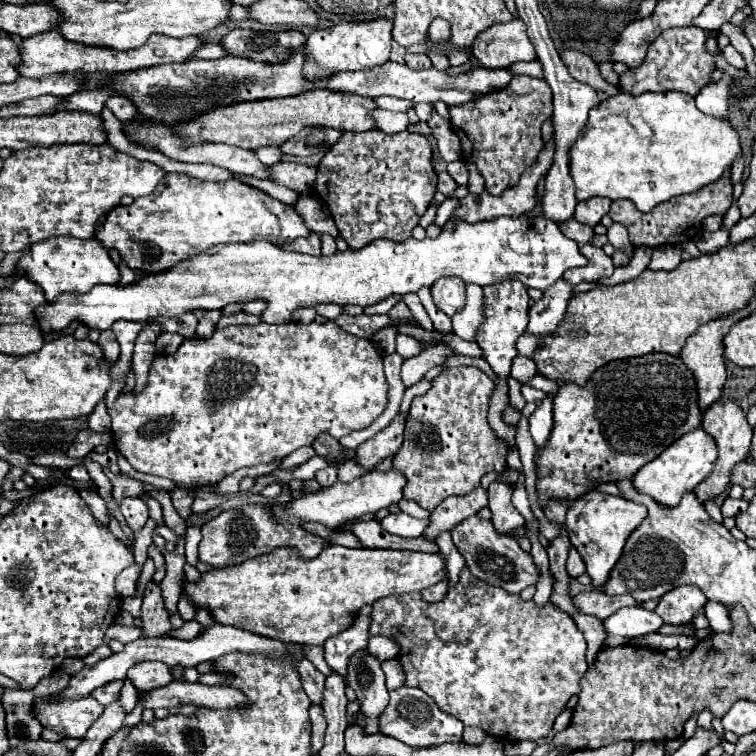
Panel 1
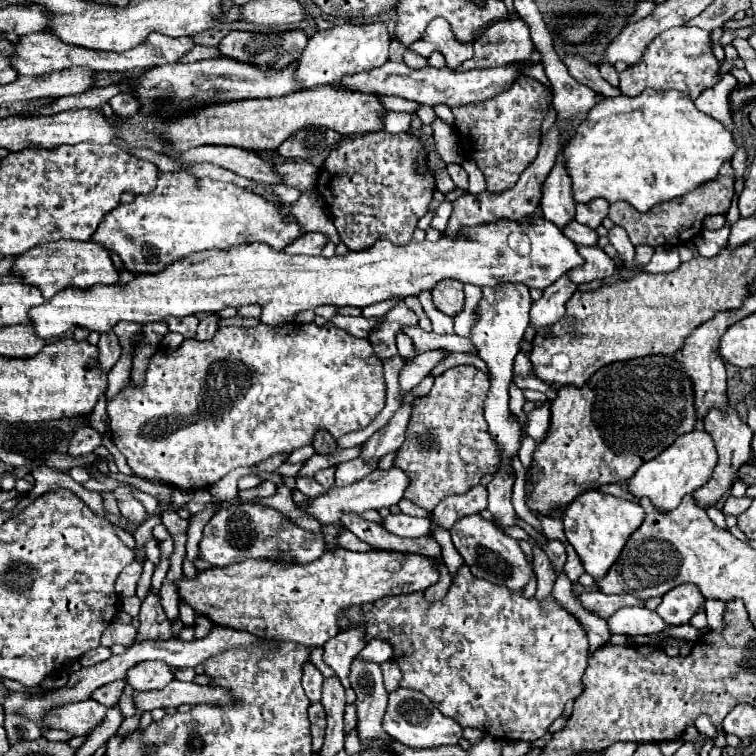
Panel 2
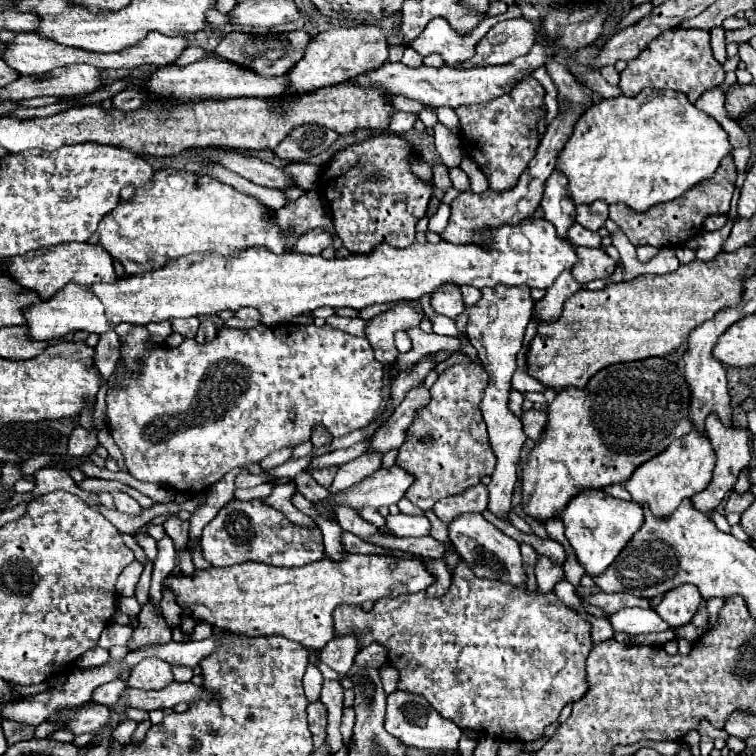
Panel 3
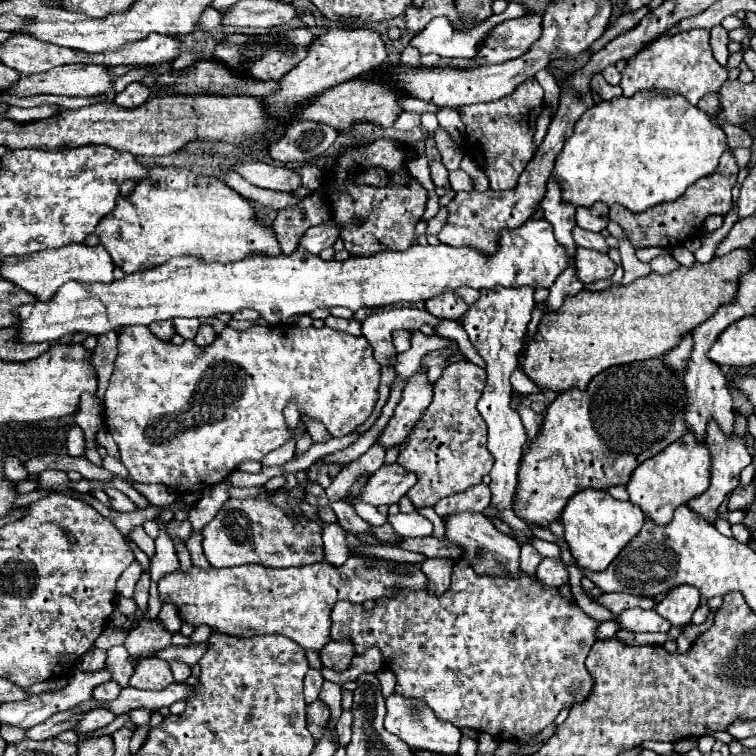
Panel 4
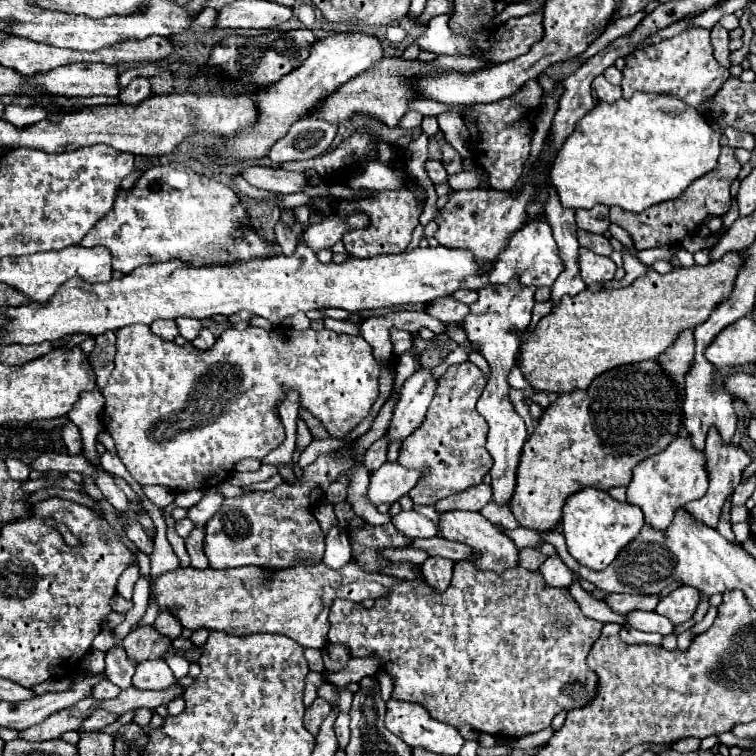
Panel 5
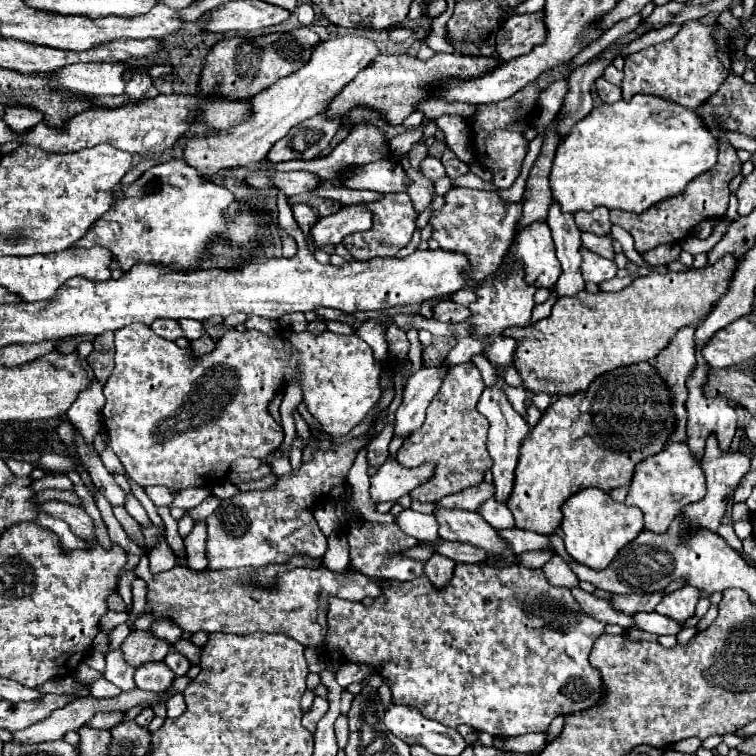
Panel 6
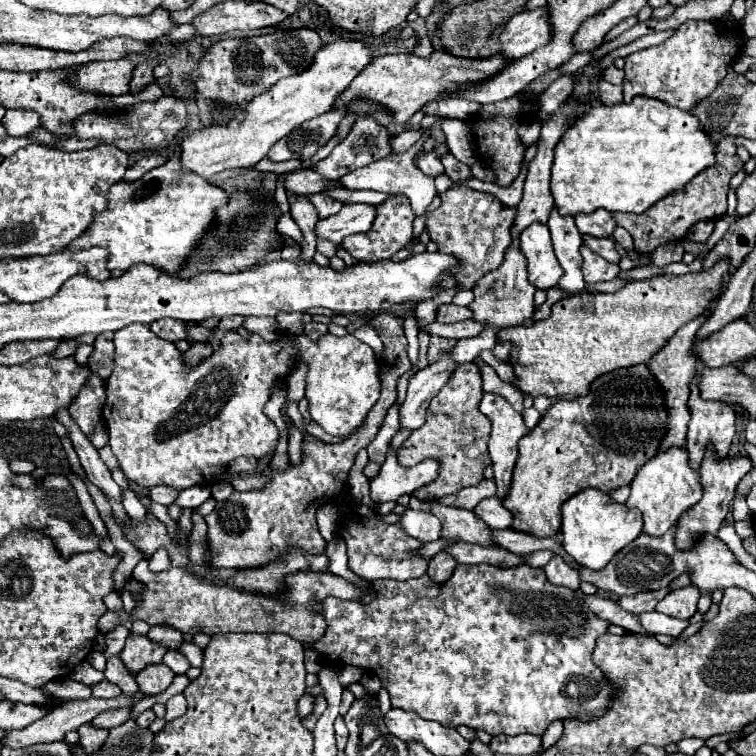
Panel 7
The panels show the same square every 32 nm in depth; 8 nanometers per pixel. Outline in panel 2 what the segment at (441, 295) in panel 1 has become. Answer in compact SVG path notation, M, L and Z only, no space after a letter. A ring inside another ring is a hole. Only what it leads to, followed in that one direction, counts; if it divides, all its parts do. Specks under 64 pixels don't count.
M442 280L442 284L438 284L432 290L432 302L440 312L454 318L464 308L462 282L458 282L458 280Z

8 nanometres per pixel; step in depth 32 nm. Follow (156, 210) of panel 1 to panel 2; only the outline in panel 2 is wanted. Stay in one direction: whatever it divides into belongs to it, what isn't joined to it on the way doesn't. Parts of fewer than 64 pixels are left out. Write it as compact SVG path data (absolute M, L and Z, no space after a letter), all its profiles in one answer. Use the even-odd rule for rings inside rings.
M178 170L160 172L152 192L134 196L130 204L118 204L114 212L102 218L98 232L94 232L90 240L118 254L128 272L146 274L160 272L182 256L210 248L266 242L276 252L282 252L282 248L298 236L302 236L298 224L292 218L282 220L280 208L264 198L234 184L196 178L186 170Z

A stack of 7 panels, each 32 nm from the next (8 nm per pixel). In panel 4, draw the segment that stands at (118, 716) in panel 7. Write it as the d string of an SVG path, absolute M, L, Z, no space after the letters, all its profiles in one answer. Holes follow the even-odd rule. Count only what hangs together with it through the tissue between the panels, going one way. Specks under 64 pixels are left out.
M94 708L94 710L86 712L86 714L82 714L82 720L78 722L78 726L76 726L74 730L76 730L78 734L82 734L82 732L90 734L90 732L96 732L96 730L108 726L114 718L116 718L116 716L114 716L112 712L108 712L106 708Z

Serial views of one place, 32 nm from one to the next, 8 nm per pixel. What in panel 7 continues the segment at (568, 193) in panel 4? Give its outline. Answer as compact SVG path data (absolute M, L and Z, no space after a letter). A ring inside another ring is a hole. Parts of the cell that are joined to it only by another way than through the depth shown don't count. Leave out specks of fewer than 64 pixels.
M636 96L632 104L590 108L584 116L580 116L574 122L574 126L570 126L564 132L564 136L554 148L552 164L554 206L562 216L588 214L598 208L604 208L608 212L642 214L664 196L684 188L688 180L692 180L710 164L714 164L714 144L700 130L698 118L690 116L690 112L686 110L642 96Z

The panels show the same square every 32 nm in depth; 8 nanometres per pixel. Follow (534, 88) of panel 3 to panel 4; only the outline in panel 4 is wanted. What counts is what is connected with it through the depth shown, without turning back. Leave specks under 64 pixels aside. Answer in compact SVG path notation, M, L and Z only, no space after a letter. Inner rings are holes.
M530 78L506 98L490 104L472 104L460 108L460 118L468 134L464 146L470 156L474 154L474 162L488 176L492 190L512 190L526 164L532 160L536 118L542 112L542 104L542 88L534 78Z

